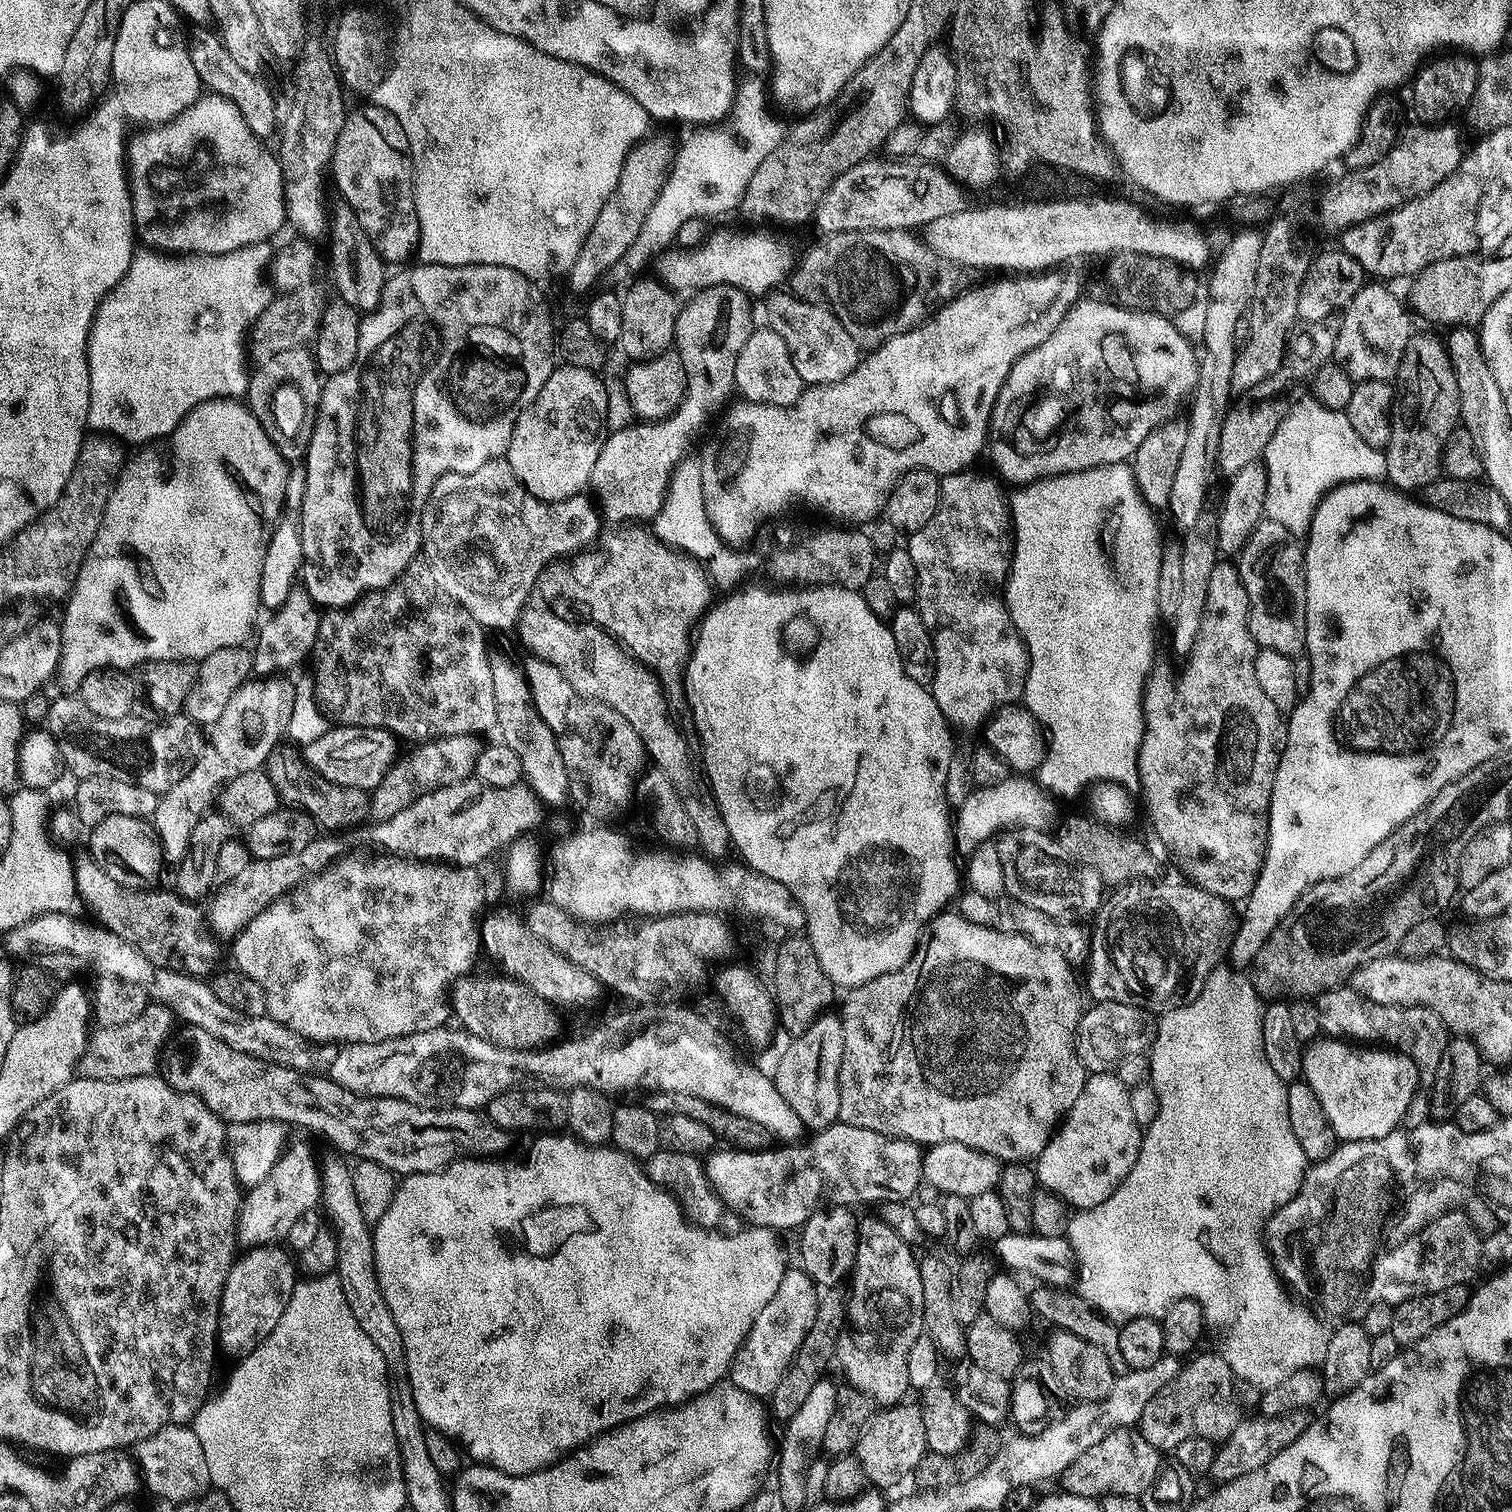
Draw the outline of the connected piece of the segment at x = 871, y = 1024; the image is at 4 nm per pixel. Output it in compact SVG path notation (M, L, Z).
M945 910L935 916L917 939L911 958L900 968L851 989L845 995L848 997L844 1000L844 1009L838 1012L844 1039L844 1053L840 1063L839 1123L862 1126L862 1130L874 1130L883 1136L912 1140L921 1146L962 1142L962 1146L990 1154L1001 1162L1035 1161L1052 1141L1052 1133L1067 1117L1074 1102L1078 1102L1078 1094L1082 1094L1086 1079L1086 1071L1076 1050L1077 1028L1086 1004L1080 1001L1082 984L1076 981L1071 967L1073 965L1059 947L1041 946L1024 936L1012 936L1008 932L999 932L986 926L974 926L974 922L966 922L966 918L956 910Z

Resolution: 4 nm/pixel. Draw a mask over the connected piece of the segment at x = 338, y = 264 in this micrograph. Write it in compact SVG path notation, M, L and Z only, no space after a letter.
M343 198L337 199L336 205L331 205L326 233L327 244L328 264L332 267L332 284L336 287L335 295L350 306L354 306L361 314L374 311L382 298L386 261L378 254L374 242L370 242L366 230L362 230L358 214L354 214L354 210Z

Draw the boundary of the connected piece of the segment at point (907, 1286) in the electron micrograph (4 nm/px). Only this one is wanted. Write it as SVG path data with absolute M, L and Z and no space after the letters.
M872 1215L872 1216L866 1217L865 1220L863 1217L863 1219L861 1219L858 1224L858 1227L860 1229L860 1241L858 1242L858 1246L856 1247L856 1266L855 1266L855 1268L852 1269L852 1271L850 1273L850 1281L852 1280L852 1296L851 1296L851 1292L850 1292L850 1297L847 1299L847 1301L848 1301L848 1318L847 1318L846 1324L847 1324L848 1329L847 1329L847 1331L845 1331L844 1335L841 1336L840 1341L838 1342L838 1346L836 1347L836 1360L838 1361L838 1365L840 1364L841 1370L844 1371L845 1378L848 1379L845 1381L847 1381L847 1383L849 1385L851 1385L851 1387L858 1389L862 1394L868 1396L868 1399L872 1401L873 1405L893 1406L893 1405L901 1403L901 1401L903 1401L905 1399L905 1397L907 1397L904 1395L906 1395L907 1392L910 1392L910 1385L908 1382L908 1374L907 1374L907 1366L908 1366L908 1363L910 1362L910 1348L912 1346L914 1346L914 1342L918 1342L918 1338L925 1331L924 1299L922 1298L922 1274L920 1273L920 1260L918 1259L918 1256L915 1256L915 1254L912 1253L913 1245L911 1243L909 1243L909 1241L903 1240L903 1238L901 1238L897 1232L895 1232L890 1226L888 1226L886 1224L886 1222L877 1218L875 1215Z

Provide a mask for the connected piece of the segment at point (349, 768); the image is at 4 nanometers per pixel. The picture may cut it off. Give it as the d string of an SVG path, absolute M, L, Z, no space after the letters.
M332 726L324 731L322 738L305 745L302 750L304 760L316 772L338 786L371 790L382 782L382 778L391 770L398 759L396 752L397 737L384 728L349 728Z

